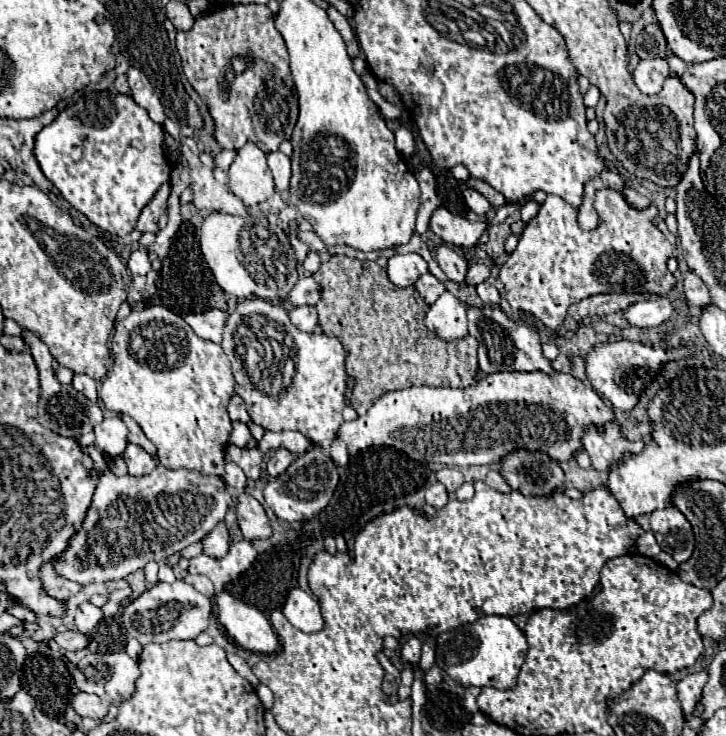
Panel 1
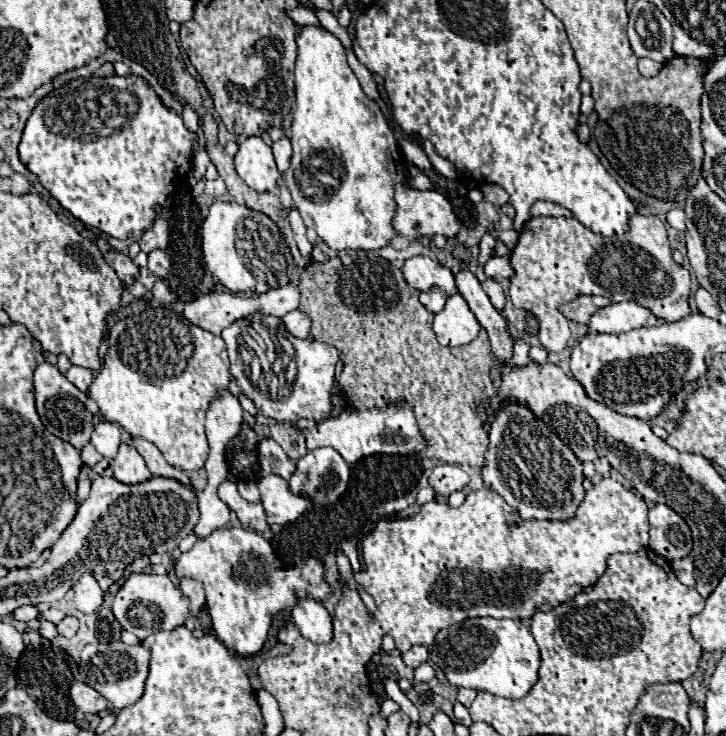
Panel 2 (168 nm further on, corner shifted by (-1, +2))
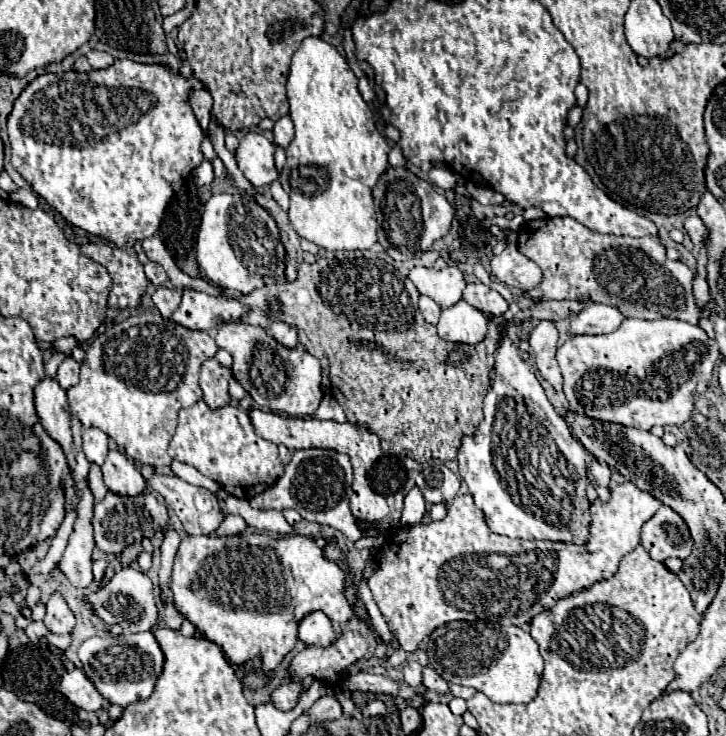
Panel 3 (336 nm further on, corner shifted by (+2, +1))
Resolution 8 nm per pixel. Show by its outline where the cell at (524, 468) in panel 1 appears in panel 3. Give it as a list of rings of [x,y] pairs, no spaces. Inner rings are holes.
[[[505,335],[499,341],[495,353],[495,377],[491,389],[483,399],[483,419],[473,435],[461,437],[461,447],[457,453],[459,475],[469,487],[477,507],[483,511],[487,527],[493,533],[519,539],[545,539],[585,545],[589,539],[589,499],[585,495],[587,487],[587,451],[571,435],[565,419],[549,403],[535,369],[529,367],[511,339]]]

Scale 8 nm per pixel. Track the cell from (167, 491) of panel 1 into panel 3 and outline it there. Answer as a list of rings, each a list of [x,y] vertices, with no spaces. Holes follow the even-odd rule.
[[[107,493],[101,503],[95,503],[93,515],[93,529],[95,529],[95,543],[105,553],[121,553],[133,541],[141,541],[143,537],[151,537],[151,531],[165,531],[167,529],[167,509],[153,497],[151,493],[141,493],[137,497],[121,497]]]

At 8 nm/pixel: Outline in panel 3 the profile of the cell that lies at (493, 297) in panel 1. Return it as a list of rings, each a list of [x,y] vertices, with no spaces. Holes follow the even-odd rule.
[[[469,283],[463,291],[463,299],[469,301],[473,307],[483,311],[485,315],[503,315],[507,311],[507,301],[483,283]]]

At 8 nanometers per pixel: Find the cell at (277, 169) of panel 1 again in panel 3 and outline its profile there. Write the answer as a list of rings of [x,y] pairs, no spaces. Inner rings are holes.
[[[289,115],[281,117],[281,119],[275,123],[275,127],[273,127],[275,143],[277,143],[277,145],[281,145],[281,147],[287,147],[287,145],[291,143],[293,133],[295,133],[295,129],[293,129],[293,121],[291,121],[291,117],[289,117]]]

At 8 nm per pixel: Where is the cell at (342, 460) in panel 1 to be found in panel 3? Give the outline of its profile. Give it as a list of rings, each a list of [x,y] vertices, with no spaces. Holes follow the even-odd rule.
[[[301,449],[295,451],[291,461],[285,465],[285,473],[277,479],[273,487],[255,495],[249,505],[253,509],[295,509],[305,521],[313,521],[319,525],[329,525],[343,531],[351,541],[361,539],[361,529],[349,509],[351,497],[351,461],[349,455],[337,453],[331,449]]]

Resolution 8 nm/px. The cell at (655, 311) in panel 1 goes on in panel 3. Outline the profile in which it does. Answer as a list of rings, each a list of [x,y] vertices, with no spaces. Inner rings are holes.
[[[587,303],[579,315],[575,315],[569,323],[571,335],[601,335],[615,331],[625,315],[617,311],[617,307],[609,307],[603,303]]]

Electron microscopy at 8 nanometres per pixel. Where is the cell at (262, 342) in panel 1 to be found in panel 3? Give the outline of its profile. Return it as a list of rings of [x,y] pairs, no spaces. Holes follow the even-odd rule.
[[[239,321],[225,323],[217,337],[217,345],[233,355],[233,377],[253,397],[263,411],[285,413],[289,417],[313,415],[323,399],[319,359],[307,351],[281,347],[261,327],[251,327]]]

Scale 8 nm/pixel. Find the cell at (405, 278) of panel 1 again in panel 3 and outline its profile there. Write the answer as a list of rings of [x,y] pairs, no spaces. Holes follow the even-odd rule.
[[[449,265],[441,271],[413,267],[409,271],[409,279],[413,281],[413,285],[421,295],[431,297],[441,309],[447,309],[457,301],[461,301],[461,293],[465,289],[463,273],[455,265]]]

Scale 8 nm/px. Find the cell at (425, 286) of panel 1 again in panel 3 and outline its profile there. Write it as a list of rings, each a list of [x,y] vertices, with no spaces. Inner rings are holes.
[[[421,297],[421,299],[419,299],[419,309],[421,309],[421,313],[423,313],[423,317],[425,317],[427,323],[437,325],[437,321],[439,321],[439,313],[441,313],[441,307],[439,307],[433,299],[429,299],[429,297]]]

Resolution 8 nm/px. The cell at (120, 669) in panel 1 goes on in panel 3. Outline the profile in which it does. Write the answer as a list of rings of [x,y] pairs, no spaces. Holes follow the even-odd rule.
[[[151,631],[141,633],[123,633],[123,635],[109,635],[109,637],[91,637],[79,647],[79,659],[83,663],[83,671],[89,675],[91,683],[97,691],[109,699],[113,705],[127,707],[135,701],[151,697],[157,671],[161,675],[165,655]]]

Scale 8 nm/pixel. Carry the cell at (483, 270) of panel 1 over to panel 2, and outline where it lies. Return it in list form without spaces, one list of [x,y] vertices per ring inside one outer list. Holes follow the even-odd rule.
[[[492,256],[486,264],[484,264],[484,274],[488,278],[494,278],[494,280],[502,280],[502,278],[510,278],[512,276],[512,268],[510,268],[510,262],[508,258],[500,258],[500,256]]]

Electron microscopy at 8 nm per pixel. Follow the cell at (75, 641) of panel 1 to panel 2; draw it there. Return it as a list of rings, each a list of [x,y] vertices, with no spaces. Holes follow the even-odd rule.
[[[64,618],[60,624],[58,624],[58,634],[62,634],[64,638],[72,638],[78,630],[78,620],[76,618]]]

